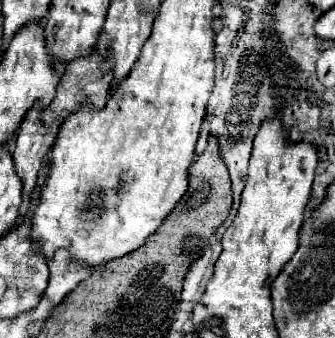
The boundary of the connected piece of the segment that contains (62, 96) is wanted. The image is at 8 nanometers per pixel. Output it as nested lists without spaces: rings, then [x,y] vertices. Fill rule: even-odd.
[[[93,50],[91,56],[87,58],[75,58],[73,62],[69,62],[65,66],[65,72],[57,84],[57,94],[51,102],[51,106],[47,106],[47,110],[31,110],[25,118],[25,122],[19,128],[17,140],[15,140],[15,150],[13,150],[13,164],[15,164],[15,172],[23,182],[23,206],[31,200],[31,192],[37,186],[37,172],[41,170],[41,166],[45,164],[45,158],[57,138],[59,126],[81,108],[83,102],[93,104],[93,108],[101,110],[105,106],[107,94],[109,94],[109,84],[111,84],[111,76],[99,76],[99,64],[103,62],[103,56],[97,54],[97,50]]]

